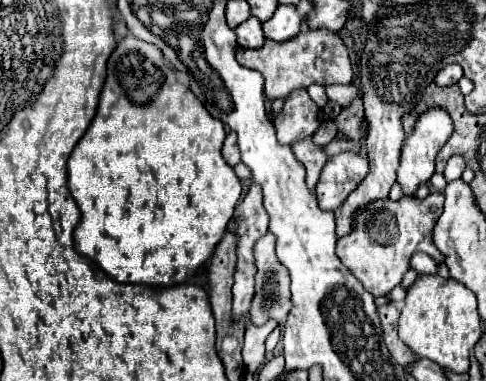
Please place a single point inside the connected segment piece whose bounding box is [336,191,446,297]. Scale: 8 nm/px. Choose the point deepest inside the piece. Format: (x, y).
(371, 251)

